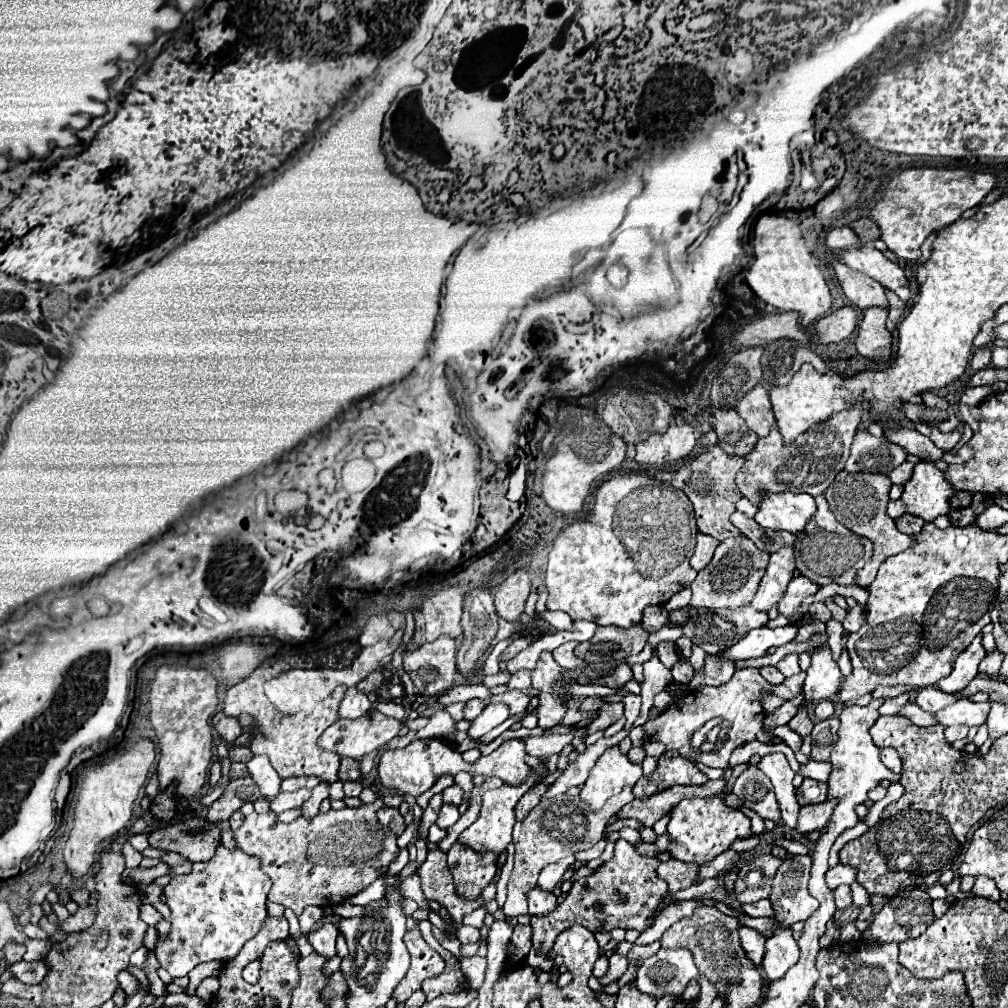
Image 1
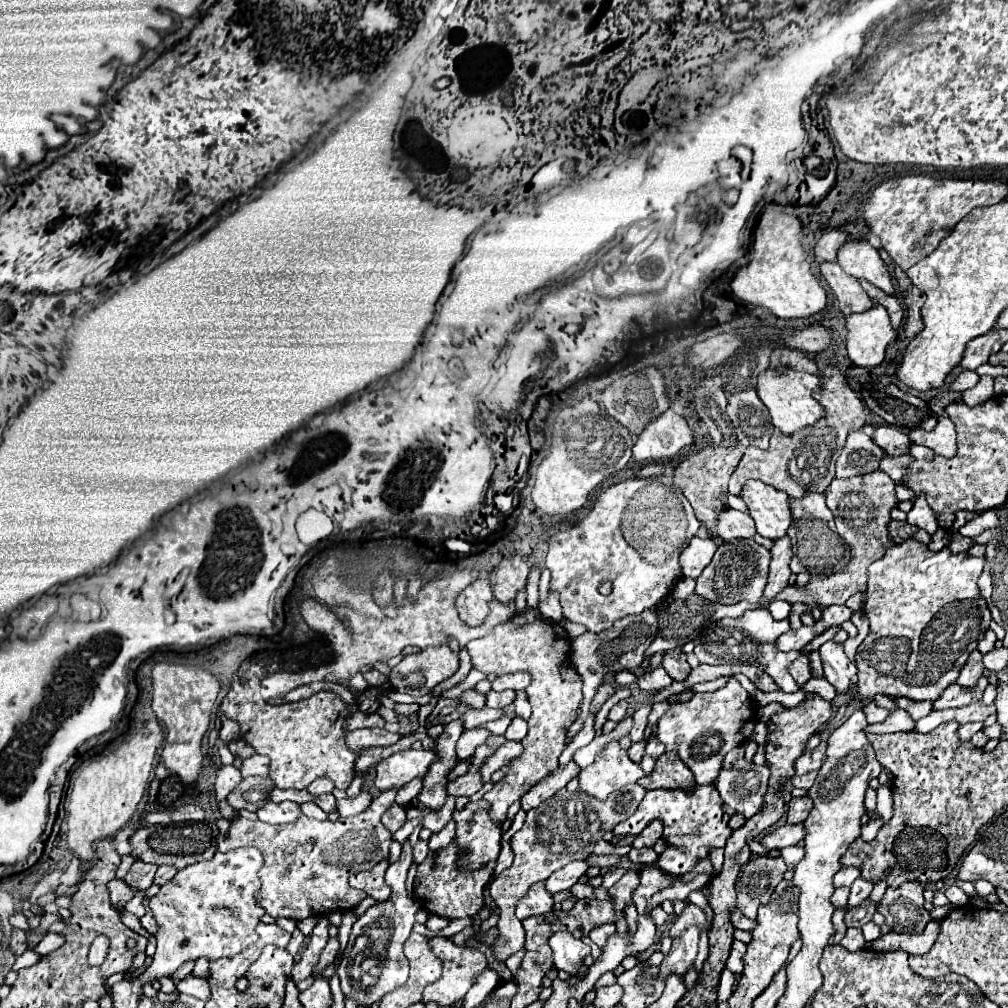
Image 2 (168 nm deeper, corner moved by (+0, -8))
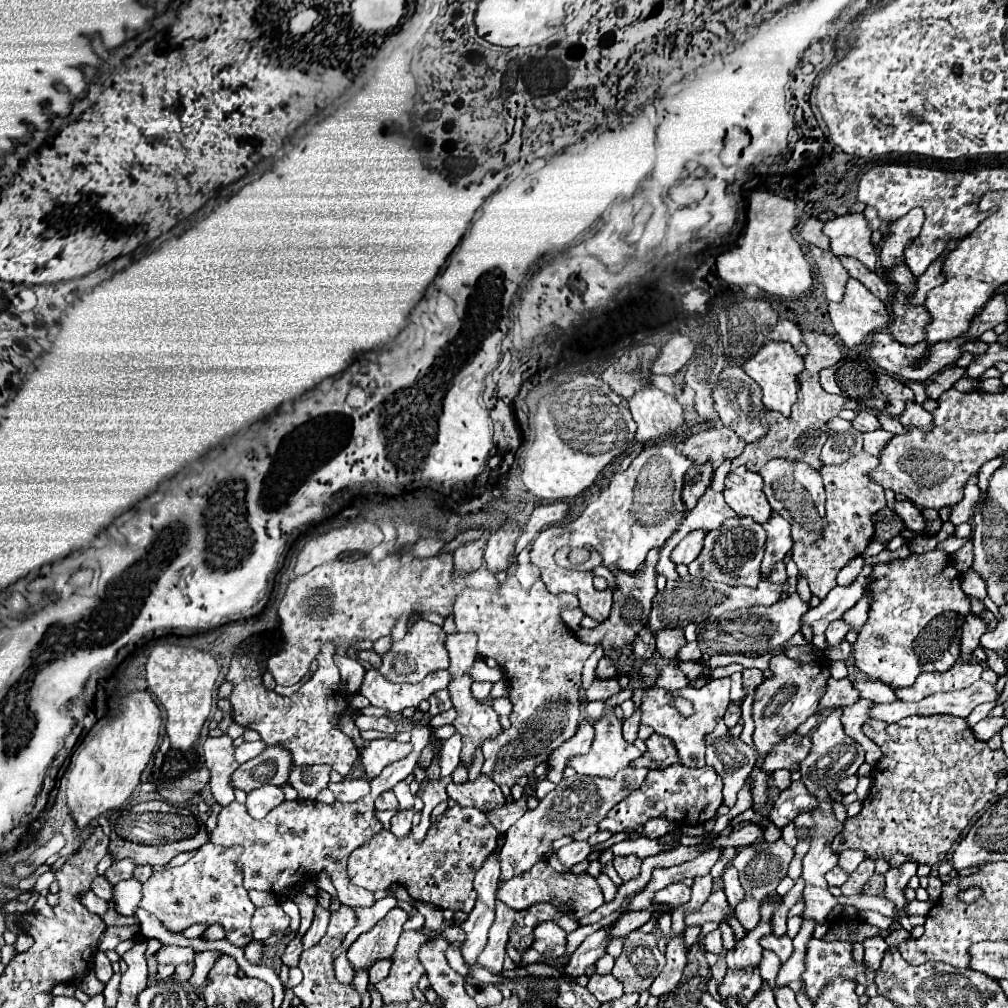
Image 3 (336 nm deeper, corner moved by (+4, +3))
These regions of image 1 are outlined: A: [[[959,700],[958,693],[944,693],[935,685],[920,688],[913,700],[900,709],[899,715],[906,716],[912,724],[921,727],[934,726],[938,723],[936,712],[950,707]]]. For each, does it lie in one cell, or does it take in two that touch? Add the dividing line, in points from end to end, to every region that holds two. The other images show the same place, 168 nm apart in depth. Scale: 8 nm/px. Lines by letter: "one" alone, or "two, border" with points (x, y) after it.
A: two, border (913, 699), (923, 709), (935, 713)

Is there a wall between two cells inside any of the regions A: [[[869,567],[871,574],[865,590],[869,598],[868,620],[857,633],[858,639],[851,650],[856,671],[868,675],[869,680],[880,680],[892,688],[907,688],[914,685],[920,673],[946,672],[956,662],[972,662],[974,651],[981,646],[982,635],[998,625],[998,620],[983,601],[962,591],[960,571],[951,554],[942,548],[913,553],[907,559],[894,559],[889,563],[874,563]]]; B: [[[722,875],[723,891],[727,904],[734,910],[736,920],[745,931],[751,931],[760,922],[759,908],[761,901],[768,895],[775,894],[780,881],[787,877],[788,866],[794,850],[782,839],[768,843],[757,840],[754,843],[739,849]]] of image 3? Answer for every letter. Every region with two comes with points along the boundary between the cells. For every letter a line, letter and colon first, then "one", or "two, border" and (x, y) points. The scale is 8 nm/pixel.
A: two, border (970, 597), (970, 610), (963, 619), (961, 626), (959, 649), (961, 660)
B: two, border (731, 863), (738, 873), (740, 885), (744, 890), (743, 898), (734, 909)

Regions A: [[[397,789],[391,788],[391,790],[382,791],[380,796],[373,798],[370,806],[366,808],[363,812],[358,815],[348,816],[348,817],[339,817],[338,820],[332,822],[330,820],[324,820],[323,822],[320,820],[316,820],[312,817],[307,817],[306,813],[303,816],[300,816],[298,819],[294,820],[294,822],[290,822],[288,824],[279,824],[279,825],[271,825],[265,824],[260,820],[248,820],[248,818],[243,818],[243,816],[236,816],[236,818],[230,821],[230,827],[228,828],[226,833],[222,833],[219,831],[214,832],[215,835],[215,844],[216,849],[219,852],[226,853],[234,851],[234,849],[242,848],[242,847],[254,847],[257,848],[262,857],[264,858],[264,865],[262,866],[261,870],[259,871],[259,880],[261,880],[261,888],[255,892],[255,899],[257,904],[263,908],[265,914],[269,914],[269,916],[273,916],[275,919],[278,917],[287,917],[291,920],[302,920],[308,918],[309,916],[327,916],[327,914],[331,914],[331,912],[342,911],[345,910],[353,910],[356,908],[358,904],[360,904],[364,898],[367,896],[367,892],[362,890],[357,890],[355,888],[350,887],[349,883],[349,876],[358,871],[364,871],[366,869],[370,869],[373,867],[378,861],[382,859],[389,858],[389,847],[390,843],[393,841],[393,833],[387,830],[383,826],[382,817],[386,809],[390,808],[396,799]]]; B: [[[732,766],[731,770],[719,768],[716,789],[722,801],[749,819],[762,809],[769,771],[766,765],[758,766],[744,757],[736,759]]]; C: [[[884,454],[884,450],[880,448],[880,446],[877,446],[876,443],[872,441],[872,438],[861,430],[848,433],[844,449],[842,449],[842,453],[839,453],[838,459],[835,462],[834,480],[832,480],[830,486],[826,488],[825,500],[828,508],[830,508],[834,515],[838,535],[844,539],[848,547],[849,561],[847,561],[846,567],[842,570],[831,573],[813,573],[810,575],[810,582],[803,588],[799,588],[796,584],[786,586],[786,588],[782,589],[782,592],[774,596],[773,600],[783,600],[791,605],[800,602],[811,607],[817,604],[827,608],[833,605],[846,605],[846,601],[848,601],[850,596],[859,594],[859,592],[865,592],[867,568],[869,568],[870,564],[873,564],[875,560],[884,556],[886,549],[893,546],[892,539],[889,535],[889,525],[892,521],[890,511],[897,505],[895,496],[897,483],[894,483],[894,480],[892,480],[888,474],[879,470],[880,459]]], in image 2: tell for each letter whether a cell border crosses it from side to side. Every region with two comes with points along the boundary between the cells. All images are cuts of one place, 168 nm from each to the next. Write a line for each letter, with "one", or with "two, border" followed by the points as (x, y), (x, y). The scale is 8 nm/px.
A: one
B: one
C: two, border (878, 469), (847, 478), (834, 477)

